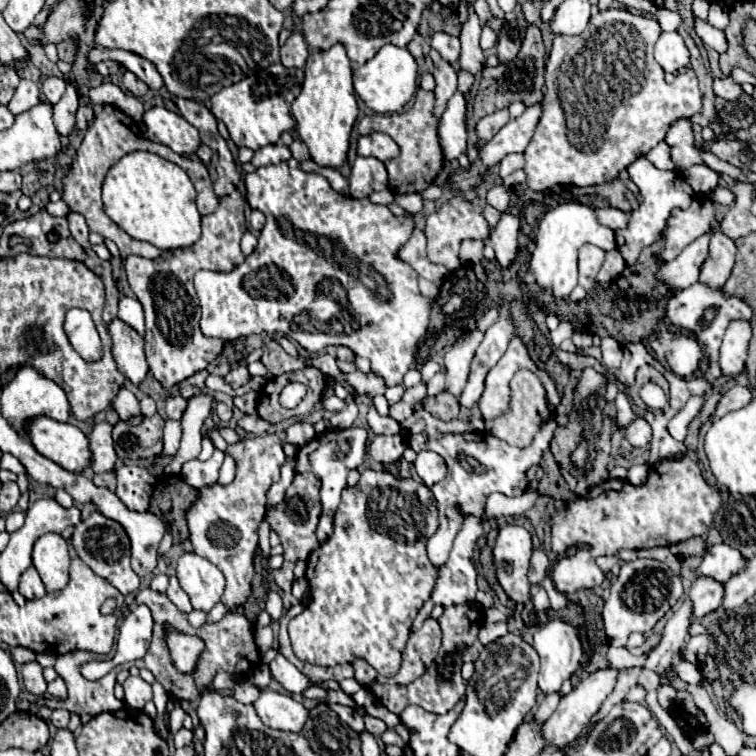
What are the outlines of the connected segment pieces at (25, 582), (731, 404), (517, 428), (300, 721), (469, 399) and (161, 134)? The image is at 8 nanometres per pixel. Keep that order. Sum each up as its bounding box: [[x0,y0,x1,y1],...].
[[19,567,47,599],[713,385,751,419],[485,369,551,447],[253,689,309,733],[459,315,515,409],[141,107,201,155]]

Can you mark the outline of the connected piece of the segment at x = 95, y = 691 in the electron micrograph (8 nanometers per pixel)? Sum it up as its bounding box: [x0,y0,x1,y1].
[55,643,124,715]

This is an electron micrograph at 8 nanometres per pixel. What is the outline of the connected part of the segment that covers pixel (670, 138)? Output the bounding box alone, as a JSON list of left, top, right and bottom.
[665,119,703,171]

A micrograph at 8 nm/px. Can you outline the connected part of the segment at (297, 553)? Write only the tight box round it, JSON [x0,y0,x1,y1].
[267,473,321,593]

